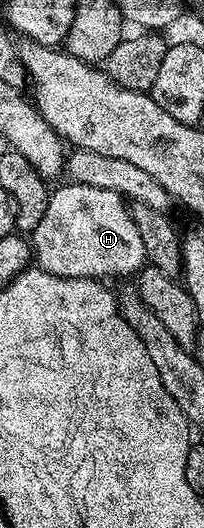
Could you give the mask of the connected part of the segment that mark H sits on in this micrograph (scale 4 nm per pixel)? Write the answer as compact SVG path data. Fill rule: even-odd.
M63 184L49 192L46 215L42 215L38 227L34 227L30 235L31 256L34 258L35 268L59 277L93 279L124 277L127 273L139 274L140 270L145 268L146 258L142 247L142 235L138 235L138 227L134 227L129 202L114 191L106 191L106 187Z

